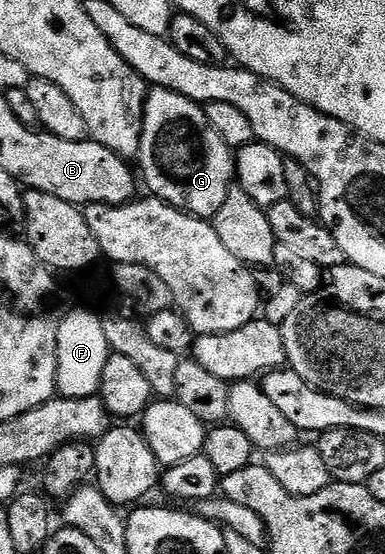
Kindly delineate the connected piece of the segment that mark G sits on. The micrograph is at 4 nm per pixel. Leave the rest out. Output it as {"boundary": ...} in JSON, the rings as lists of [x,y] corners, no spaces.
{"boundary":[[[155,88],[148,93],[137,166],[141,171],[142,181],[143,178],[147,181],[147,186],[151,189],[148,191],[154,197],[170,206],[176,206],[184,214],[204,220],[214,219],[217,208],[225,204],[225,196],[229,196],[236,181],[233,151],[225,144],[225,140],[221,140],[221,136],[217,136],[217,132],[213,132],[213,124],[209,124],[203,106],[172,90]]]}

